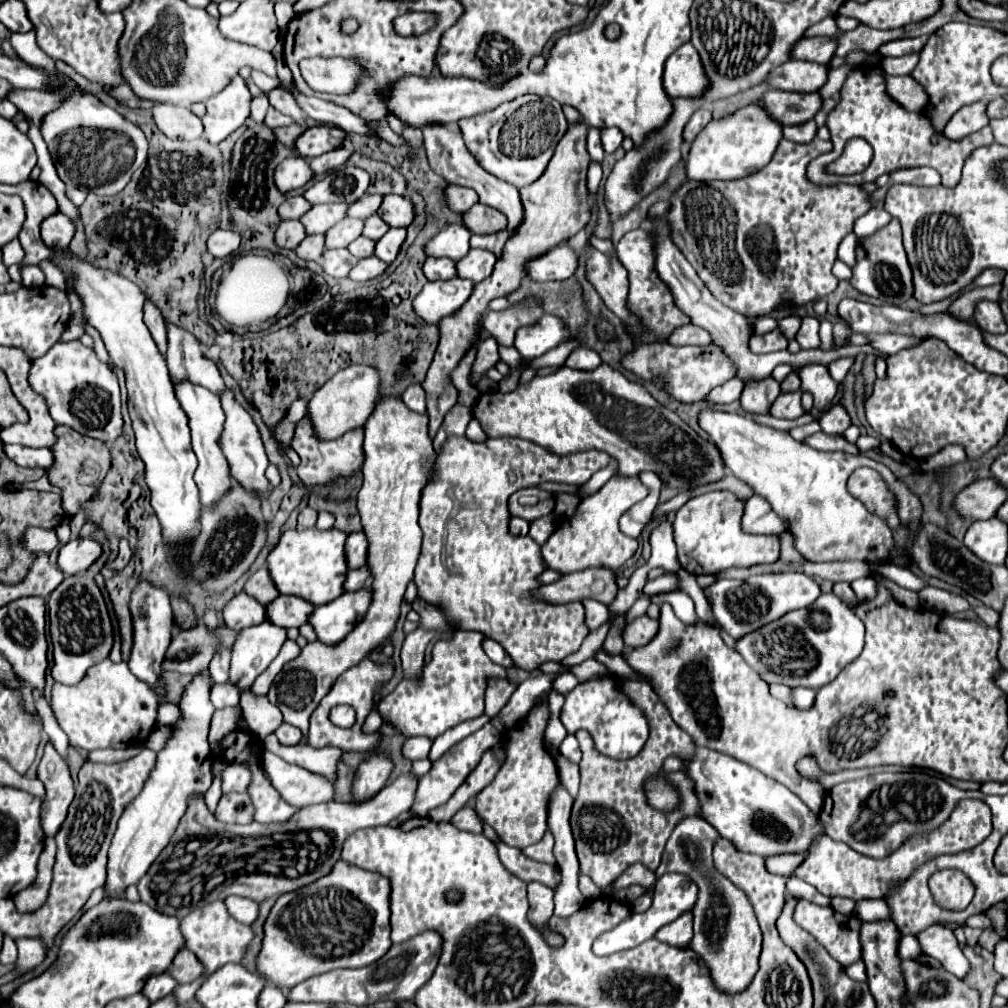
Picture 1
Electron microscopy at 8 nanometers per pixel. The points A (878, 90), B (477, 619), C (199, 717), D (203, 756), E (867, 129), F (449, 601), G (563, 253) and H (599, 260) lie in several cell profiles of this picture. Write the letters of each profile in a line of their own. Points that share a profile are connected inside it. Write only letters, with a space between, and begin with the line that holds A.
A E
B F
C D
G
H

